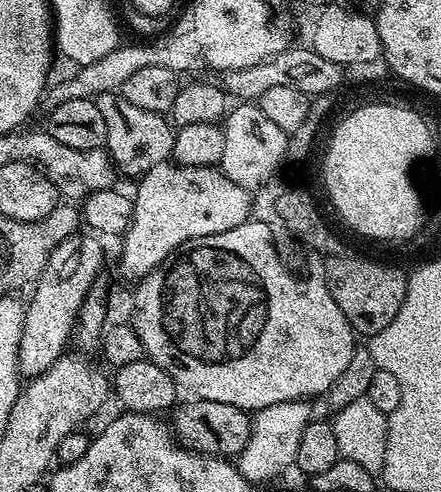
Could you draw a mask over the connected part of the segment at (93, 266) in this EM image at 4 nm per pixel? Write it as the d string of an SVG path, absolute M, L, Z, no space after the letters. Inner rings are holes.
M75 235L64 239L64 243L60 243L60 247L52 251L44 271L38 276L37 281L33 282L34 294L26 305L24 331L18 352L21 372L27 378L40 376L52 367L52 363L56 363L58 357L63 356L65 349L62 348L71 340L80 307L88 291L99 280L103 242L94 235L82 236Z

